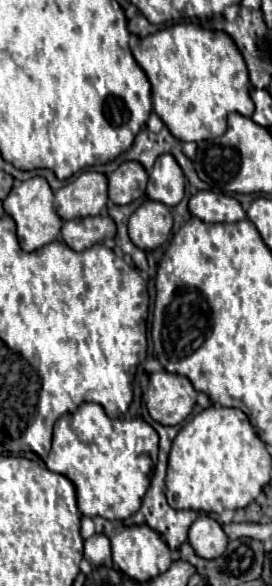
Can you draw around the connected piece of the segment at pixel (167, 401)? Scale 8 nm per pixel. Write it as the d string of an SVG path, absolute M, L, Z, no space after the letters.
M159 371L149 375L149 415L161 425L181 423L193 409L197 391L181 375Z

